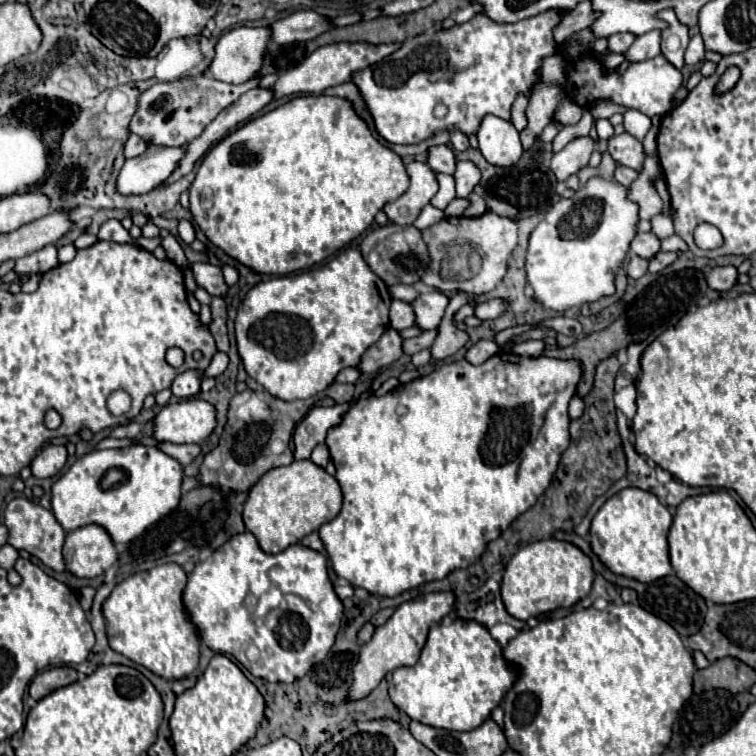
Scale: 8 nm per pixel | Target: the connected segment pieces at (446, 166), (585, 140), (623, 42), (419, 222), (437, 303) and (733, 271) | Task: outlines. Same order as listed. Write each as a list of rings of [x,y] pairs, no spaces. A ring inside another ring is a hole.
[[[446,145],[432,147],[430,153],[428,153],[428,165],[438,173],[452,175],[456,171],[456,163],[458,163],[458,159],[456,159],[454,151],[450,147],[446,147]]]
[[[586,135],[586,137],[572,139],[562,151],[554,153],[550,169],[554,171],[558,181],[564,181],[568,175],[574,175],[582,167],[586,167],[588,159],[594,151],[594,145],[596,145],[596,141],[590,135]]]
[[[616,33],[608,39],[608,51],[612,53],[624,53],[630,49],[630,45],[634,43],[636,35],[634,33]]]
[[[426,205],[426,207],[422,209],[422,213],[416,217],[414,227],[416,227],[416,229],[420,229],[420,231],[422,231],[422,229],[428,229],[430,225],[438,223],[442,217],[444,217],[444,213],[442,213],[440,209],[436,211],[432,205]]]
[[[424,291],[416,301],[412,303],[414,313],[416,313],[416,325],[426,331],[426,329],[436,329],[444,317],[444,311],[448,307],[448,297],[442,291]]]
[[[734,265],[714,267],[708,275],[708,285],[716,291],[728,291],[736,285],[736,281],[738,281],[738,269]]]

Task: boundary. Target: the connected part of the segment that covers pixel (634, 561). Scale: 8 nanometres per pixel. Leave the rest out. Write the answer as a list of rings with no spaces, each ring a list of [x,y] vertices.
[[[638,487],[622,489],[612,495],[594,515],[590,525],[590,545],[598,559],[616,575],[648,583],[672,573],[668,557],[668,529],[672,515],[654,493]]]

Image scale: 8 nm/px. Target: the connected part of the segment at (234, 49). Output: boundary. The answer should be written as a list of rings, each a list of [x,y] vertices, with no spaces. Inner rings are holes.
[[[238,27],[238,29],[232,29],[228,33],[224,33],[220,39],[218,39],[218,45],[216,45],[216,57],[210,65],[210,73],[220,79],[220,81],[226,81],[226,83],[232,83],[232,85],[240,85],[240,83],[246,83],[250,81],[256,73],[260,73],[262,69],[262,61],[266,57],[266,51],[268,51],[268,45],[272,41],[272,31],[270,27]]]

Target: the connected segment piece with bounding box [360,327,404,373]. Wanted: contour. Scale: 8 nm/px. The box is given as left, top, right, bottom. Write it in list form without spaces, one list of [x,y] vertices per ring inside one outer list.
[[[388,329],[378,341],[376,345],[372,345],[364,357],[362,357],[362,363],[360,363],[360,371],[364,373],[370,373],[370,371],[376,371],[380,367],[388,367],[390,363],[398,361],[404,353],[402,349],[402,343],[404,339],[400,337],[400,333],[396,329]]]

